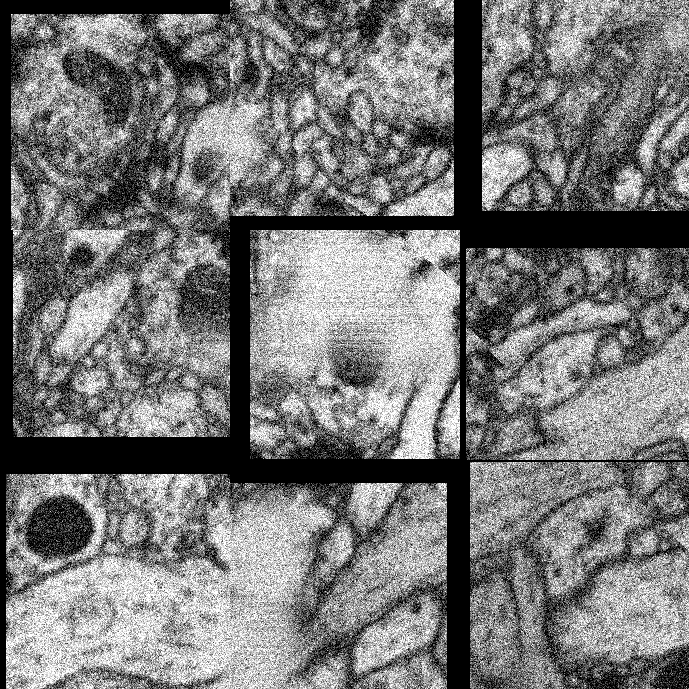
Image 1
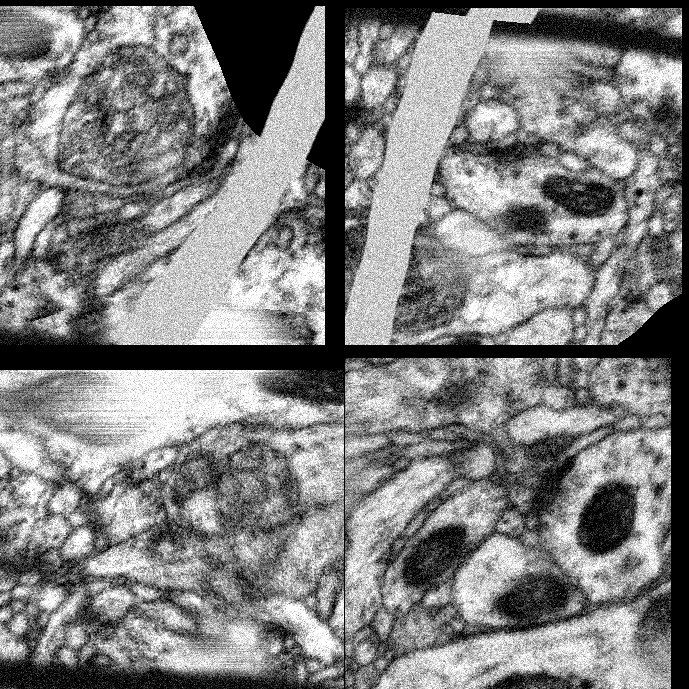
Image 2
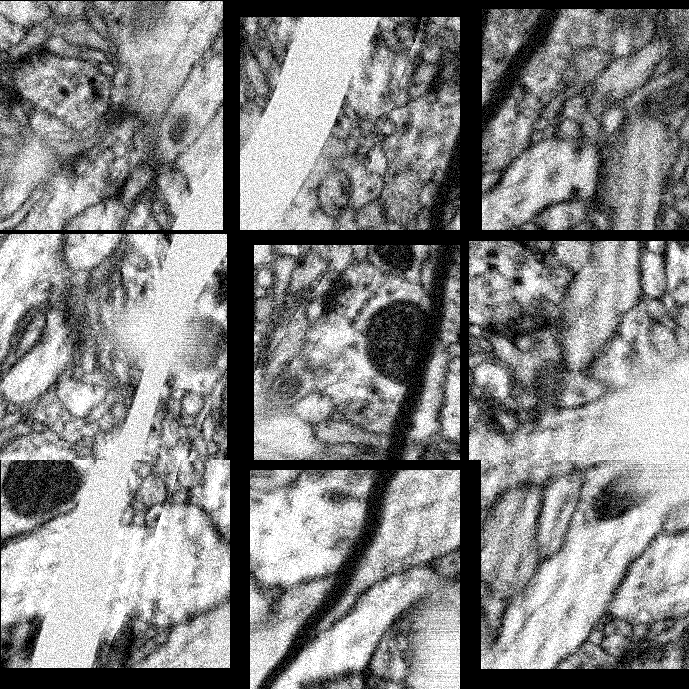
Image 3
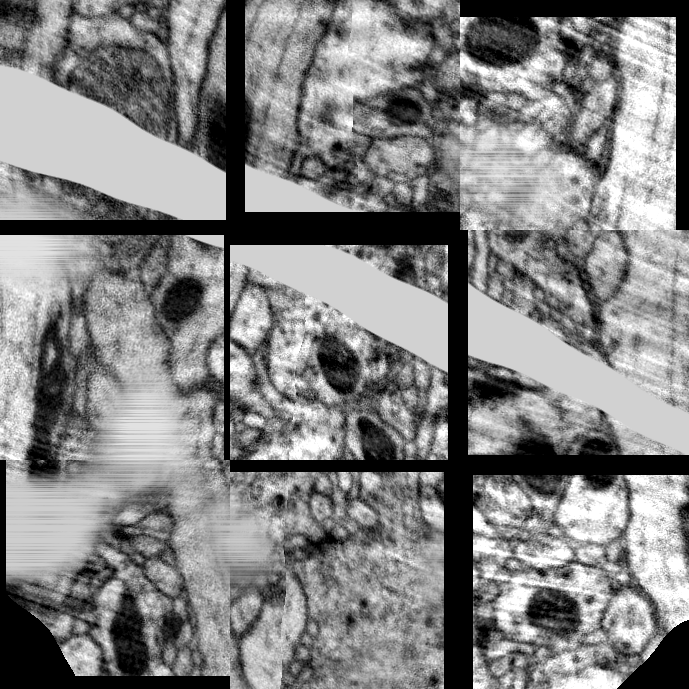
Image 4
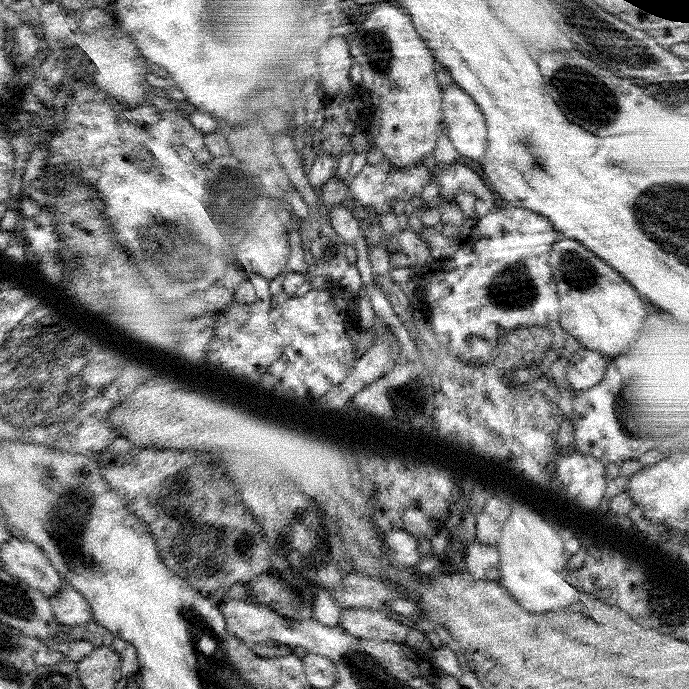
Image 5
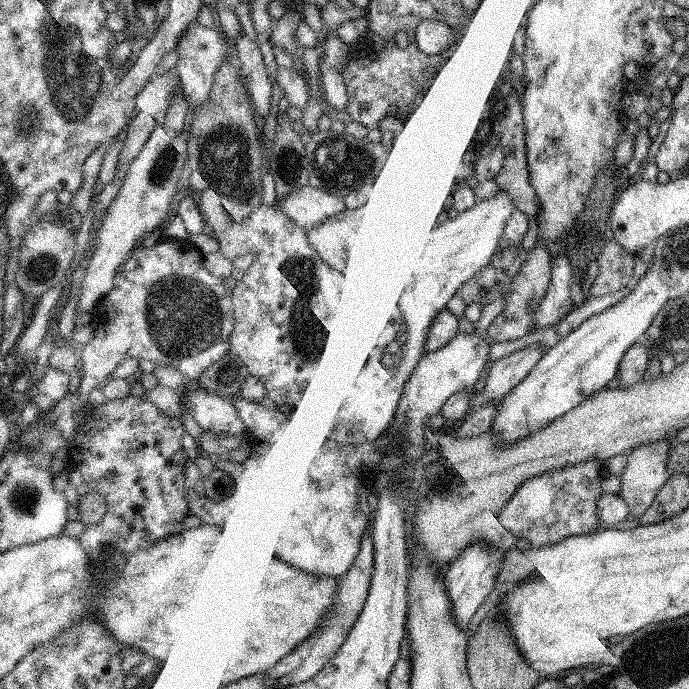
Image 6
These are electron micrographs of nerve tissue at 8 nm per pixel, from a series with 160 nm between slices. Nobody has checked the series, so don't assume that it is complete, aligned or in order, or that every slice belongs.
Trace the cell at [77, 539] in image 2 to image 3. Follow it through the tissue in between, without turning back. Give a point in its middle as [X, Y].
[653, 266]

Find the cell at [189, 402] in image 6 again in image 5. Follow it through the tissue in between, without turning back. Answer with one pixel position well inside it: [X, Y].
[265, 250]

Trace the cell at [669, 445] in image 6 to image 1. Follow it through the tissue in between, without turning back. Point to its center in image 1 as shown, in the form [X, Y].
[645, 476]

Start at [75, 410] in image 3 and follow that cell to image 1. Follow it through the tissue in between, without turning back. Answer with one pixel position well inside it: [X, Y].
[86, 382]

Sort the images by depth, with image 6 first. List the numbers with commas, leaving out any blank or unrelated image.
6, 1, 3, 4, 5, 2

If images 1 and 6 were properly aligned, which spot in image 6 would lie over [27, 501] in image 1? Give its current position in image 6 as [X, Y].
[0, 475]

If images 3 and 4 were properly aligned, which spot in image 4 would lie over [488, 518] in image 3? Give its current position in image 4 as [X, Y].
[137, 292]

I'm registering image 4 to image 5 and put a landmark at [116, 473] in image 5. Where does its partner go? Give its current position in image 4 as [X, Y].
[73, 355]

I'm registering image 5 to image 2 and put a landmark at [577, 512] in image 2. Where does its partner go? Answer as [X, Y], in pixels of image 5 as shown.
[518, 323]

